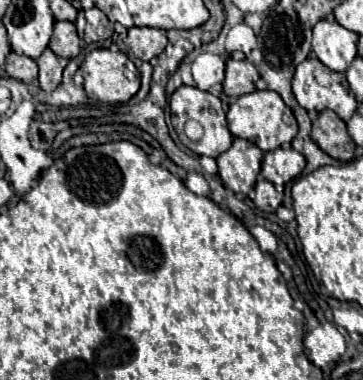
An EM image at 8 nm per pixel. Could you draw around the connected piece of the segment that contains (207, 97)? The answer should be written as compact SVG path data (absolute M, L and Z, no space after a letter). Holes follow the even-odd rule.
M182 85L182 87L176 89L176 91L172 93L172 97L170 97L170 111L172 111L172 125L174 125L174 129L176 129L178 137L180 137L180 141L182 141L190 151L194 151L196 155L208 155L208 157L214 157L214 159L216 159L220 153L224 153L224 151L230 149L230 145L232 145L232 133L230 133L230 129L228 129L228 125L226 125L226 113L224 113L224 109L222 109L220 99L214 97L212 93L200 91L198 87L186 87L186 85ZM188 119L194 119L194 121L198 121L198 123L204 127L204 137L202 137L200 141L192 141L192 139L188 139L188 137L184 135L182 127L184 127L184 123L186 123Z

